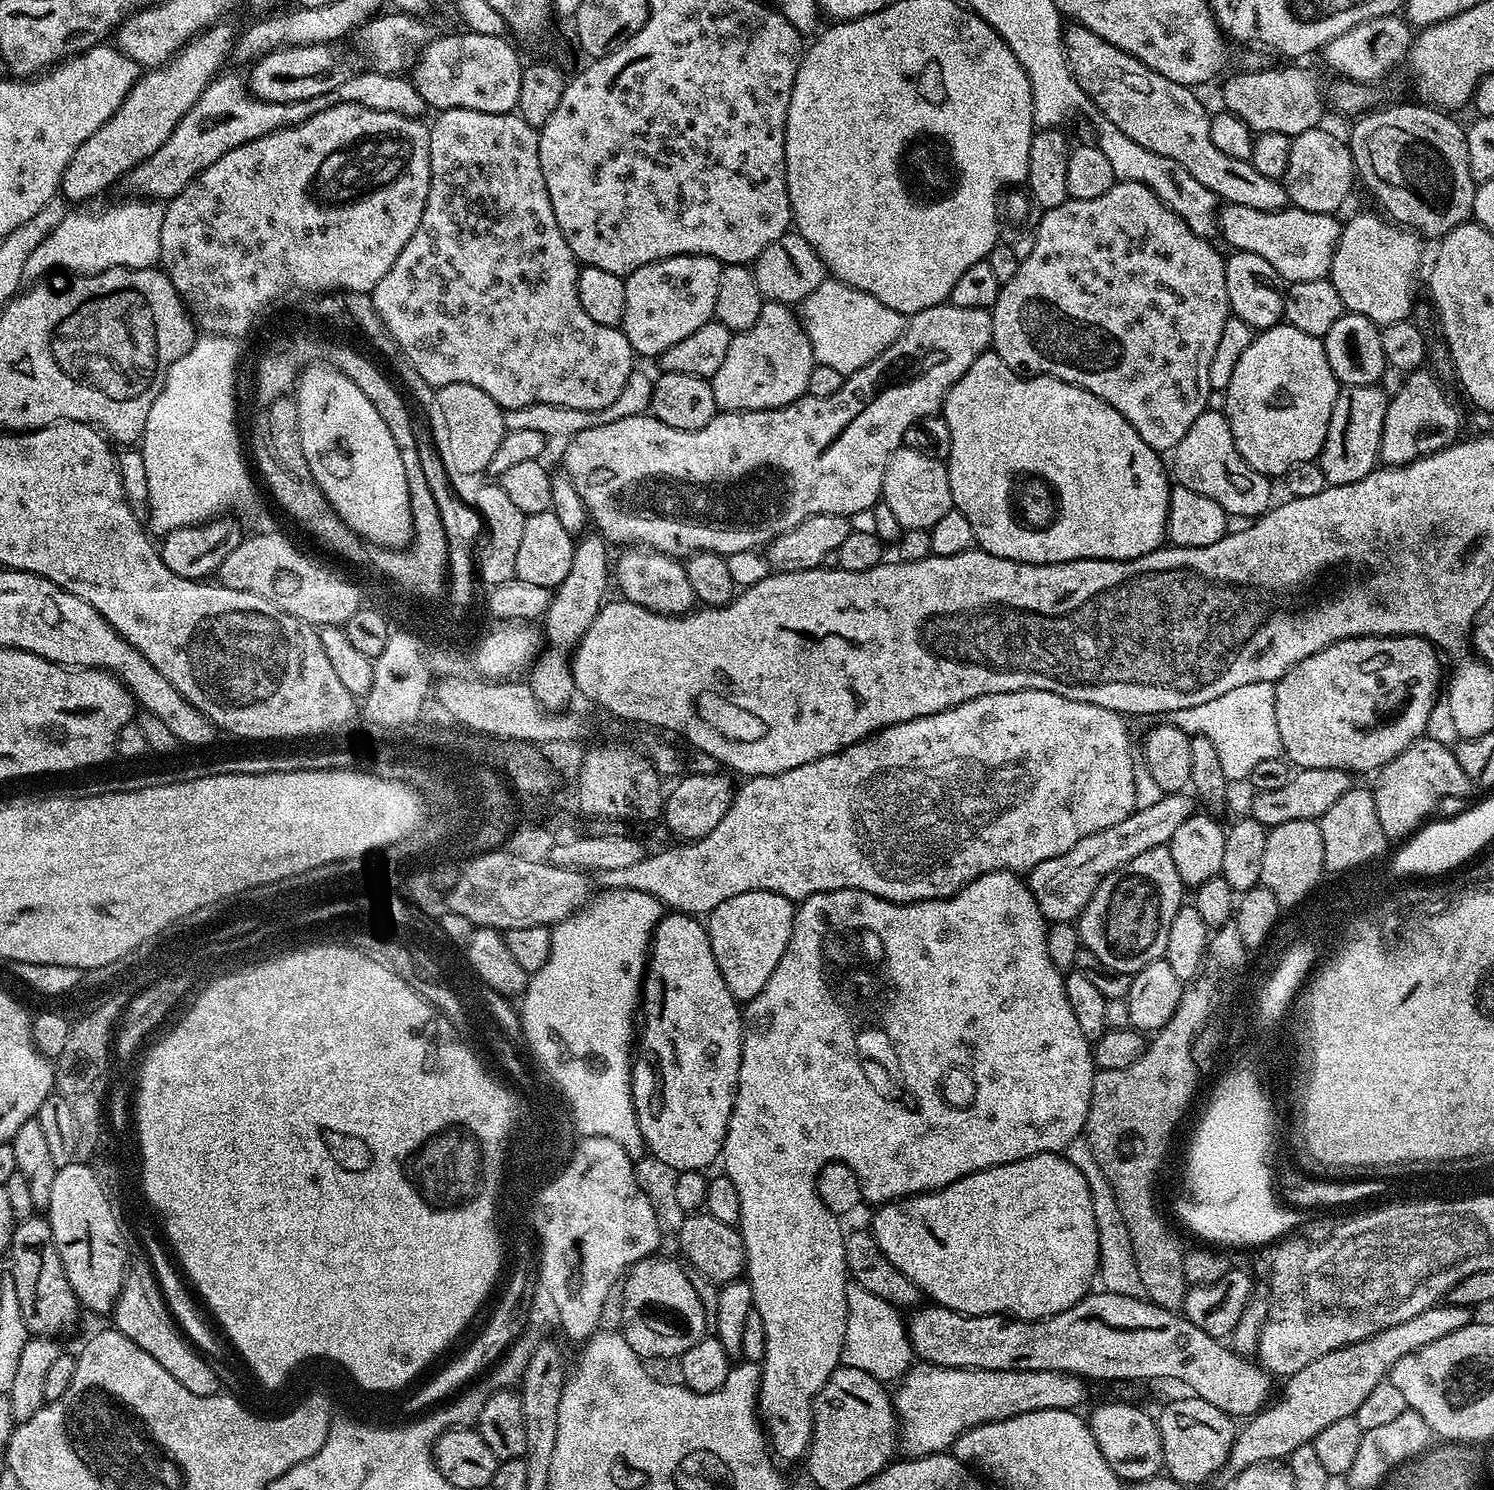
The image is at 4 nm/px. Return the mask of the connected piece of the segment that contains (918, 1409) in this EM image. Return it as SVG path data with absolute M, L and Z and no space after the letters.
M913 1363L894 1388L894 1411L898 1421L898 1440L908 1458L944 1454L966 1430L995 1420L1014 1418L1034 1410L1076 1410L1088 1396L1089 1385L1070 1372L1011 1372L981 1368L947 1368L937 1364Z

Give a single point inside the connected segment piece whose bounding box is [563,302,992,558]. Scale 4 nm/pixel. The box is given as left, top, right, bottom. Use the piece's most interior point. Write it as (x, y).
(746, 477)

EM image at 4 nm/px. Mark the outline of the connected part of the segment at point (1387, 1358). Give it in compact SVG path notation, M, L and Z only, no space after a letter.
M1444 1302L1422 1310L1422 1314L1414 1314L1414 1318L1398 1326L1378 1330L1378 1334L1362 1342L1347 1344L1338 1350L1330 1350L1330 1354L1322 1354L1322 1358L1314 1358L1314 1362L1302 1366L1298 1374L1283 1381L1284 1393L1277 1404L1272 1402L1261 1408L1245 1423L1248 1424L1245 1428L1237 1431L1227 1467L1233 1468L1232 1472L1237 1474L1252 1463L1288 1458L1298 1447L1312 1443L1318 1433L1330 1426L1330 1422L1355 1416L1358 1406L1362 1406L1362 1401L1370 1395L1370 1390L1385 1383L1398 1358L1406 1358L1406 1354L1422 1346L1430 1346L1430 1342L1438 1342L1438 1338L1454 1334L1454 1330L1462 1330L1462 1326L1473 1323L1473 1320L1473 1309Z

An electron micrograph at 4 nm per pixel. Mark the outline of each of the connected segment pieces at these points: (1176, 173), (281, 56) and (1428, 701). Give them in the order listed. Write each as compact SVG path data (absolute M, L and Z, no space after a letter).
M1103 118L1097 121L1094 143L1102 150L1102 154L1106 154L1106 158L1110 158L1110 166L1114 166L1117 181L1134 180L1147 185L1148 188L1153 188L1165 204L1179 212L1189 222L1196 222L1199 216L1208 216L1215 210L1218 197L1206 186L1202 186L1202 182L1194 178L1194 174L1178 166L1178 162L1162 154L1154 154L1146 150L1146 146L1140 146L1138 142L1126 138L1126 134L1122 134L1122 130L1114 126L1114 122Z
M315 44L314 46L294 46L293 48L279 48L270 54L266 54L261 60L251 65L252 73L246 76L246 87L257 100L264 100L267 104L289 104L290 102L302 102L310 98L328 96L335 93L342 85L350 80L348 68L340 61L335 47L327 44Z
M1351 636L1345 640L1336 640L1318 654L1310 654L1310 658L1295 664L1281 680L1275 681L1274 684L1278 734L1282 738L1283 755L1293 765L1296 763L1297 769L1325 768L1326 770L1342 770L1349 774L1379 772L1394 758L1398 758L1402 750L1406 750L1414 741L1425 735L1424 727L1427 726L1428 719L1432 716L1432 707L1436 704L1436 691L1440 688L1440 664L1436 661L1436 656L1438 657L1437 649L1423 636Z

